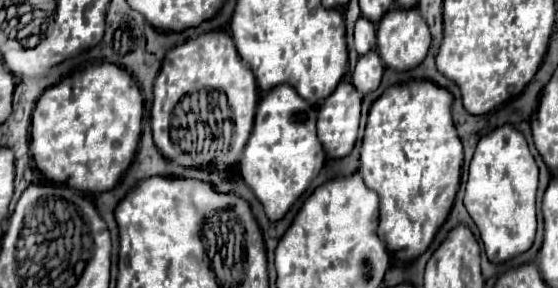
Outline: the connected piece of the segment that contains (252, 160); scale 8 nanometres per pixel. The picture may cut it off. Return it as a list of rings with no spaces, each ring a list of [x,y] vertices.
[[[288,84],[268,90],[258,104],[254,130],[240,160],[240,174],[272,222],[280,220],[300,198],[322,170],[324,160],[324,148],[316,136],[316,108]]]

